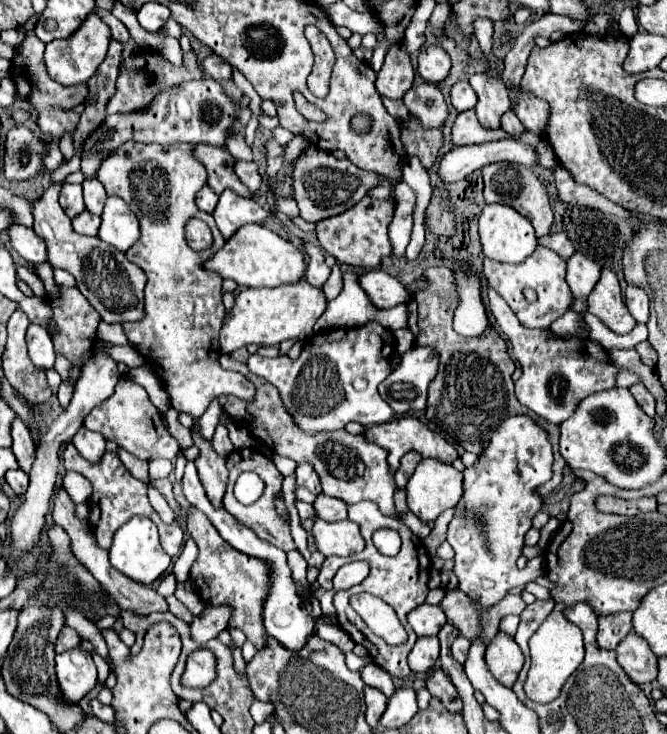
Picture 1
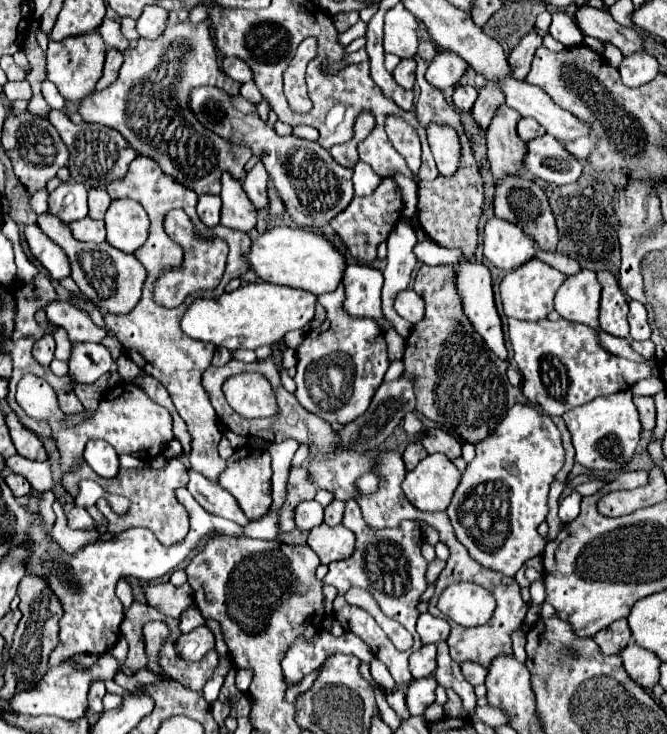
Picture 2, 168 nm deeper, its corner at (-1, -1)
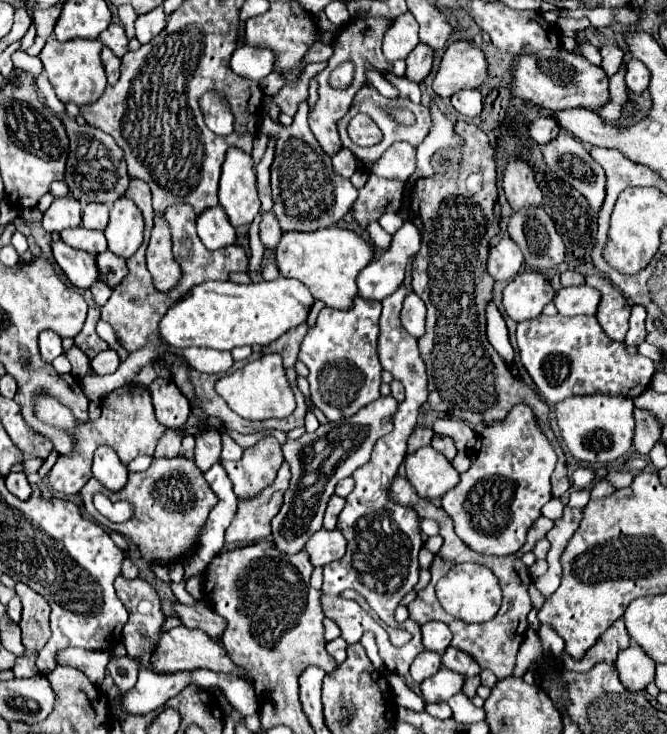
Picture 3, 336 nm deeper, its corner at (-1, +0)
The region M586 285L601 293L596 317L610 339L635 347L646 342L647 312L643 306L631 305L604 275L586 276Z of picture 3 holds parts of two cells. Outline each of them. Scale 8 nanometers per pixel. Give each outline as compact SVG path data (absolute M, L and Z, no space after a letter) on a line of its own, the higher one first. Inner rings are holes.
M604 275L586 276L586 285L601 293L596 312L599 325L610 339L624 342L632 311L629 300Z
M632 304L631 316L629 319L629 330L625 336L625 344L638 347L646 342L646 317L647 312L641 305Z

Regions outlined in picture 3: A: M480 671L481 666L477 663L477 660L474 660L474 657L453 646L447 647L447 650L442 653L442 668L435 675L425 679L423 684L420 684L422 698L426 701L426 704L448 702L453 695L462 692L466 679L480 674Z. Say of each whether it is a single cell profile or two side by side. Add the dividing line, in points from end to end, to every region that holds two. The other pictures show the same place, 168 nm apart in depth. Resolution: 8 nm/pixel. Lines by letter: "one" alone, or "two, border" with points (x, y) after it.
A: two, border (442, 666), (459, 672), (466, 678)

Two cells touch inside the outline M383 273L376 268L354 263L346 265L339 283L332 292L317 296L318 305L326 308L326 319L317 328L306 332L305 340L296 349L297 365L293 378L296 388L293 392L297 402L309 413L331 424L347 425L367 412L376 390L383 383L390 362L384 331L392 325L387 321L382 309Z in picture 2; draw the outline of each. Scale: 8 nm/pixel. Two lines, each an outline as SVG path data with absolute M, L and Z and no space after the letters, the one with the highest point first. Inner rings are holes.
M354 263L346 265L342 274L344 302L342 309L354 319L370 319L388 331L392 325L382 309L383 273L376 268Z
M339 283L332 292L317 296L318 305L326 308L326 319L317 328L306 332L305 340L296 349L297 365L293 378L296 388L293 392L297 402L309 413L326 420L331 424L347 425L367 412L376 390L383 383L390 362L387 353L387 344L384 331L375 321L370 319L354 319L342 309L344 302L344 287Z

